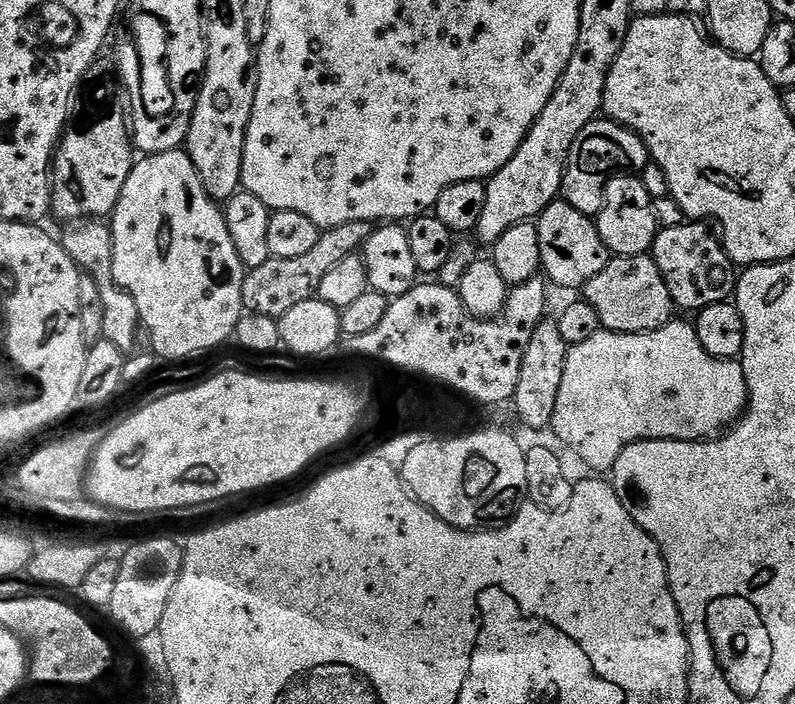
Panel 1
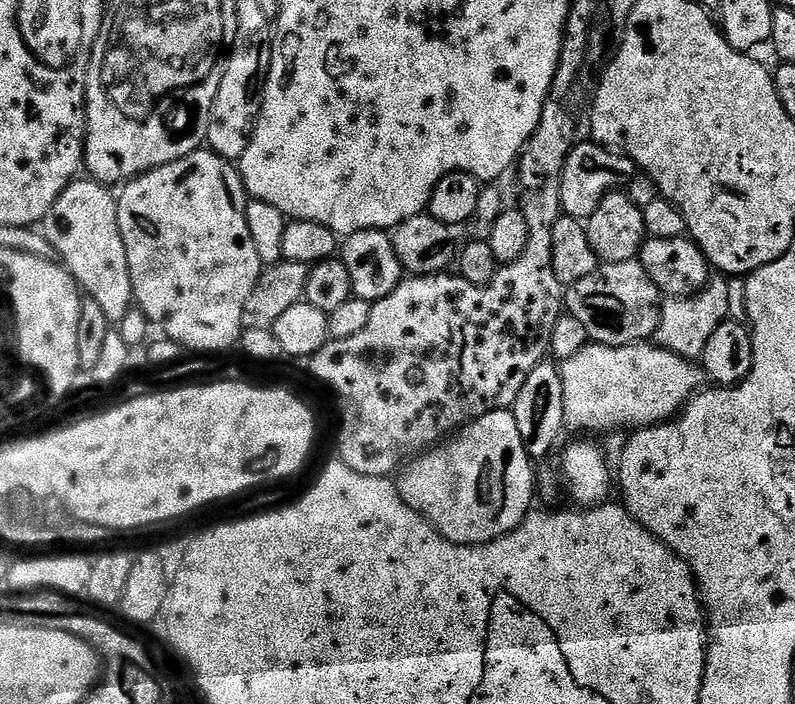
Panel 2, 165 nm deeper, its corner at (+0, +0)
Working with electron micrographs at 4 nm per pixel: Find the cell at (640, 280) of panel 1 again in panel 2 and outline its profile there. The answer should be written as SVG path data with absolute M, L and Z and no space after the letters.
M639 259L601 263L594 274L586 274L582 282L574 282L566 288L567 315L582 322L593 344L630 346L651 341L659 326L661 303L662 294L654 282L650 282L650 274L646 274Z

